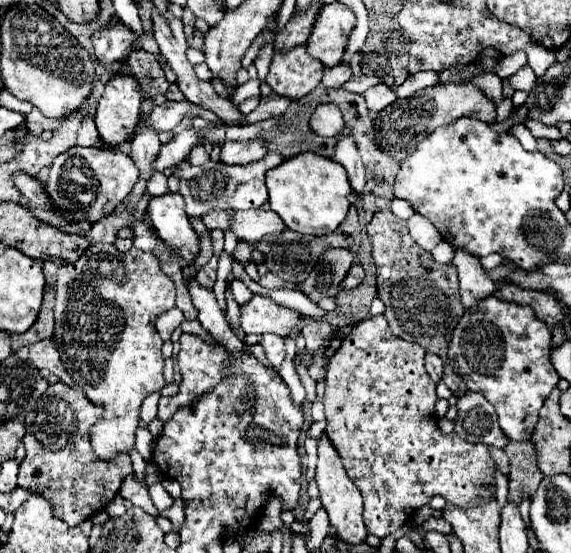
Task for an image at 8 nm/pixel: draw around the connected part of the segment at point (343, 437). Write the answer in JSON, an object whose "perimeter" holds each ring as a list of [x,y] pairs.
{"perimeter":[[[383,315],[369,317],[357,323],[343,339],[327,365],[325,415],[331,445],[343,459],[343,467],[351,481],[359,487],[365,503],[365,525],[371,535],[387,537],[401,529],[419,507],[427,505],[431,497],[441,495],[455,507],[481,505],[493,499],[495,491],[495,461],[485,443],[469,443],[455,433],[443,435],[437,427],[435,415],[435,383],[423,367],[425,349],[417,343],[407,343],[395,337]]]}

